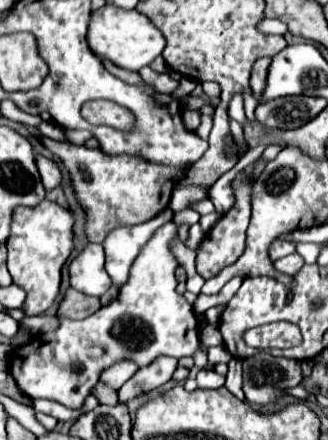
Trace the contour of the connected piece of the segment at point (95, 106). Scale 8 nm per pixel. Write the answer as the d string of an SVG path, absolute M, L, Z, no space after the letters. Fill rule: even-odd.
M88 101L82 113L88 123L110 125L114 129L132 129L136 123L136 117L132 113L110 101Z

